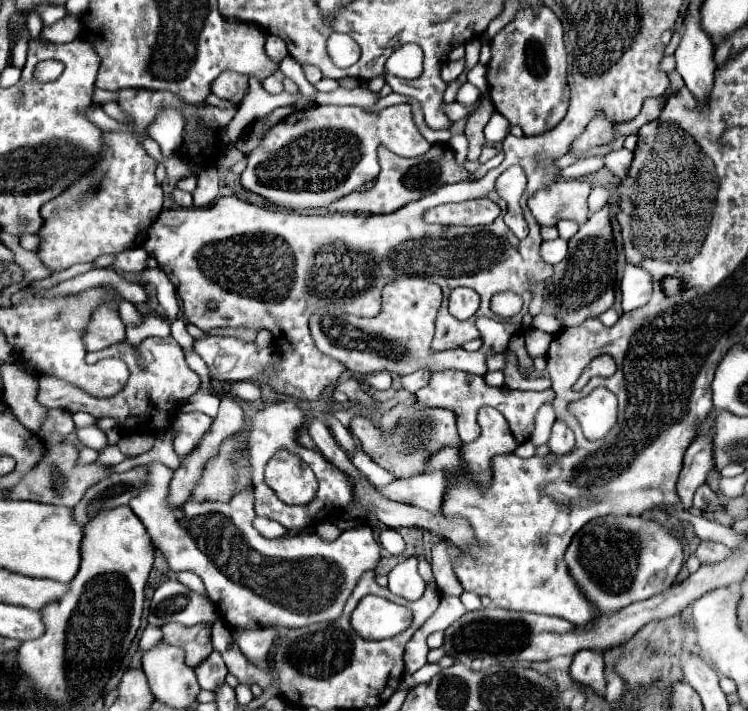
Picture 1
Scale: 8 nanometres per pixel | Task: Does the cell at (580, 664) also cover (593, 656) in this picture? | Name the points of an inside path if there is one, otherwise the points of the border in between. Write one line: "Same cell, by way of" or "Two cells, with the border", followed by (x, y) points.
Same cell, by way of (586, 659)

